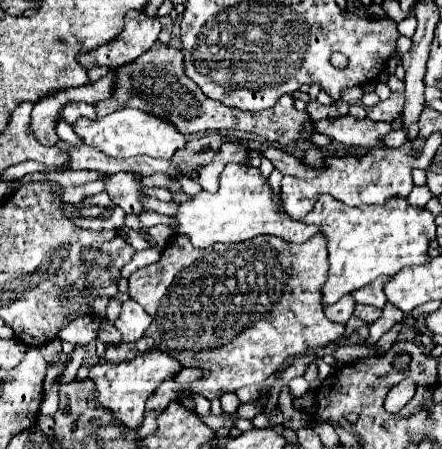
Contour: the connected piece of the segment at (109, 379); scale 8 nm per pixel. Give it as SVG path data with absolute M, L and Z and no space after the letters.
M154 349L150 353L140 353L132 361L124 363L98 363L90 369L90 379L94 381L94 399L112 413L114 421L118 421L126 429L136 429L142 425L144 419L144 403L154 389L174 373L178 373L182 365L168 357L166 353Z

